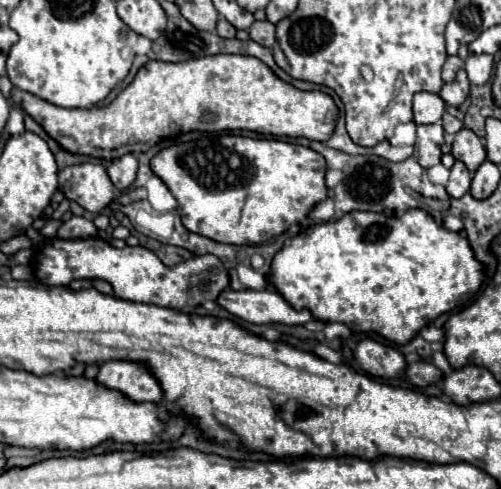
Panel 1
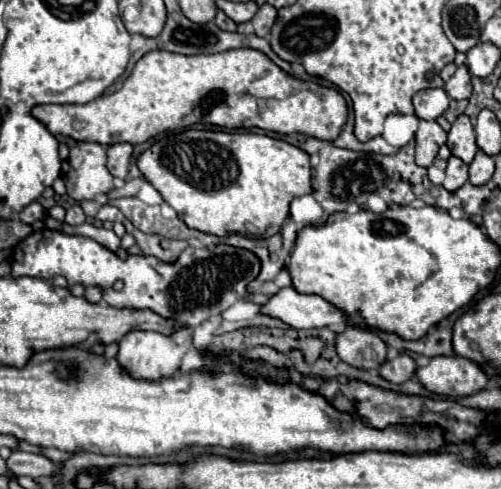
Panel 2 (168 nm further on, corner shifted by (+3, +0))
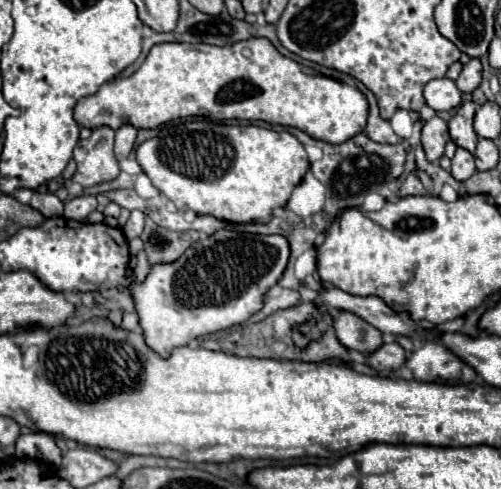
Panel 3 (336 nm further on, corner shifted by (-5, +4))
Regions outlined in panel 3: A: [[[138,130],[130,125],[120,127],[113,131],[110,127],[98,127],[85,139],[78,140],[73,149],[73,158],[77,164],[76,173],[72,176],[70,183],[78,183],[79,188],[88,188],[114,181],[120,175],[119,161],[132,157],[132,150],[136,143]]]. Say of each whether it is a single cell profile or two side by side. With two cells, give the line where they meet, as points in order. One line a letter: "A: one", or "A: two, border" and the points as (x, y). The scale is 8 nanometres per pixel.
A: two, border (115, 131), (112, 149), (118, 161)

